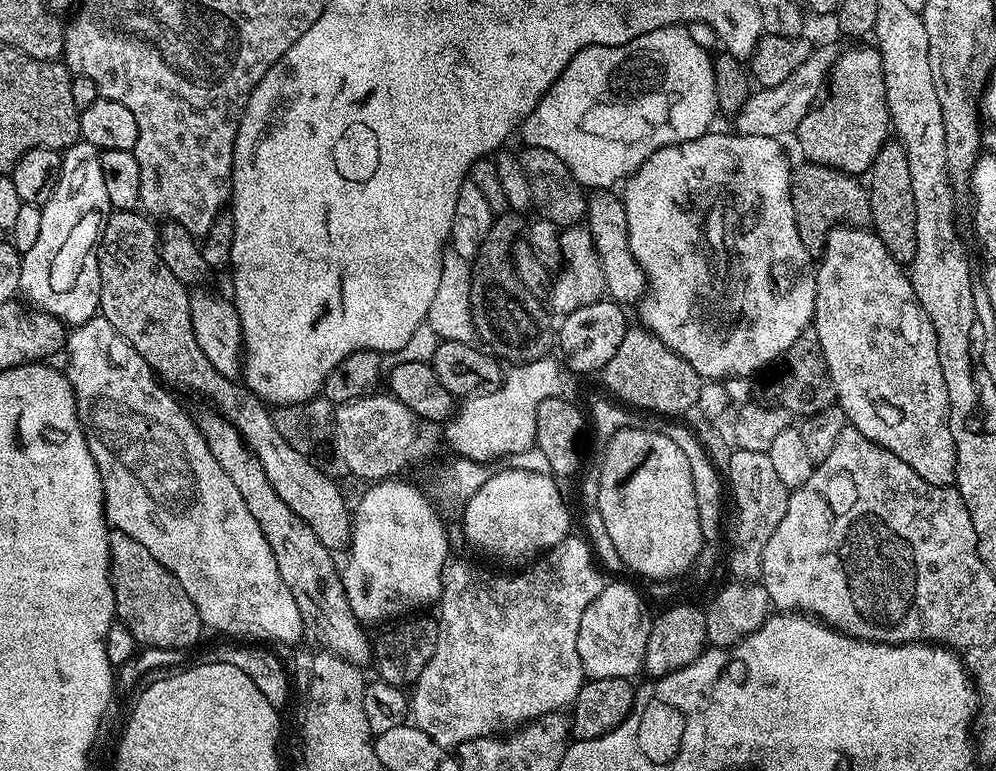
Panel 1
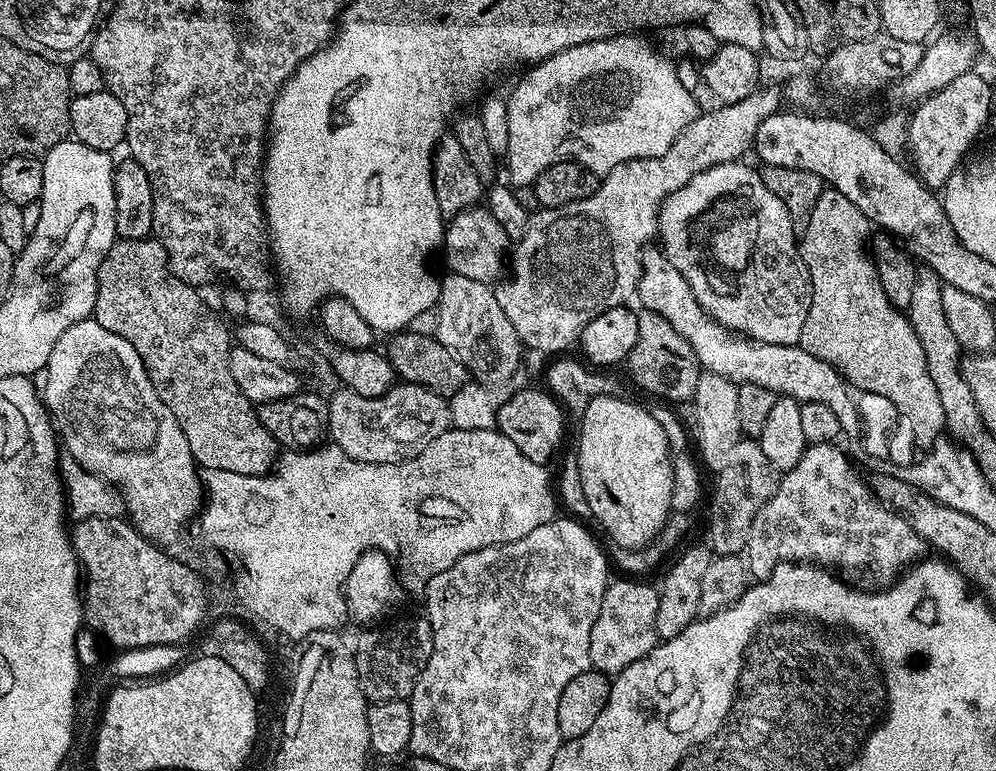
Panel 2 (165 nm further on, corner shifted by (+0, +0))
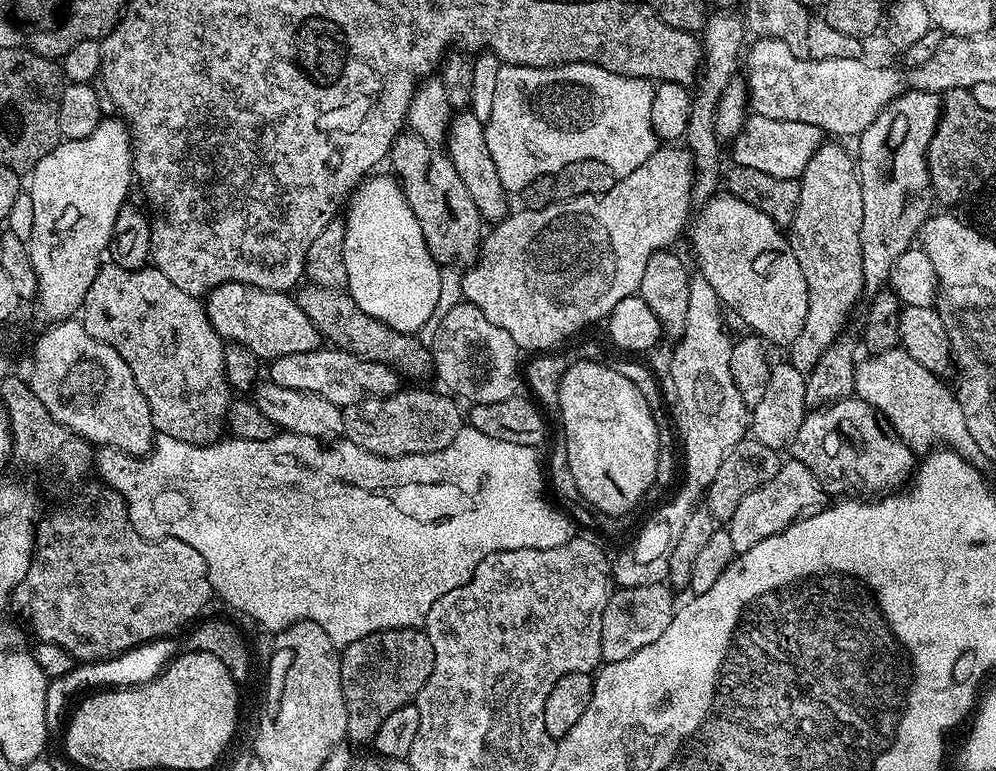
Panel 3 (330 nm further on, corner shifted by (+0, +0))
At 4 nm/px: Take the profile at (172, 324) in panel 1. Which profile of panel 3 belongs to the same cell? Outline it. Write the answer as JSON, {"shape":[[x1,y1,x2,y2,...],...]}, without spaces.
{"shape":[[111,262,101,263,90,290,86,290,82,323,88,333,106,346,114,346,122,354,138,390,146,398,152,415,152,425,161,436,178,438,187,444,214,444,225,435,228,405,234,393,228,386,224,365,225,341,208,321,208,309,197,297,178,290,162,270,145,266,126,270]]}

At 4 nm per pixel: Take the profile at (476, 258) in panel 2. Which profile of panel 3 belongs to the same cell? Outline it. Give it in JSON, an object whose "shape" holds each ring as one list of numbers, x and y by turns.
{"shape":[[402,132,392,144,388,160,390,165,392,164,391,171,400,183,404,197,407,198,407,204,418,219,423,241,426,242,427,249,430,250,436,264,461,270,467,270,475,265,480,256,480,245,483,243,484,221,447,153,439,147,431,146,415,133]]}

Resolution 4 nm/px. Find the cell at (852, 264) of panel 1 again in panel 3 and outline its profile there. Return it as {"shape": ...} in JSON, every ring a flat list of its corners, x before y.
{"shape":[[825,142,810,158,806,170,799,178,798,210,794,214,792,227,787,229,786,239,792,246,794,258,798,258,798,266,802,266,802,278,806,278,808,291,808,309,806,322,802,322,802,330,798,330,798,338,787,349,787,359,799,372,807,373,822,358,825,350,835,340,841,339,844,323,848,320,848,311,856,304,856,299,866,292,864,275,862,274,862,246,860,231,862,230,862,186,857,161,843,148,840,142]]}

